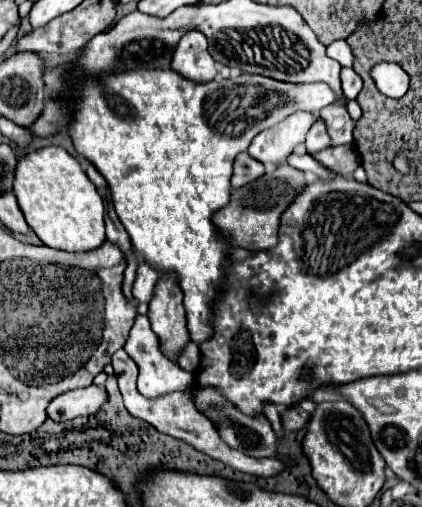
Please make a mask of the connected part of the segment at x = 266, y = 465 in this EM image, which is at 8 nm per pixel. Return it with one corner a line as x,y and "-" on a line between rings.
123,348
113,354
113,362
111,362
111,364
113,364
115,376
117,376
117,380
119,380
119,390
121,390
123,398
125,398
125,408
127,408
133,416
137,416
137,418
149,422
151,426
155,426
159,432
169,434
169,436
173,436
173,438
179,438
179,440
191,444
193,448
201,450
203,454
207,454
207,456
211,456
211,458
227,464
227,466
233,468
233,470
245,472
245,474
271,476
271,474
277,474
277,470
283,468
281,462
277,462
275,458
251,458
251,456
247,456
247,454
243,454
243,452
239,452
239,450
229,448
229,446
219,438
219,434
217,434
217,430
213,428
213,424
211,424
205,416
201,416
199,410
193,406
193,402
191,402
191,398
189,398
189,392
173,392
173,394
167,394
167,396
161,396
159,400
149,400
149,398
141,396
141,394
137,392
137,388
135,388
137,364
125,354

